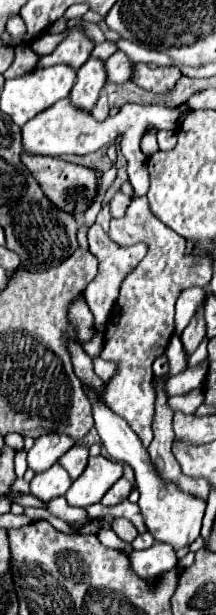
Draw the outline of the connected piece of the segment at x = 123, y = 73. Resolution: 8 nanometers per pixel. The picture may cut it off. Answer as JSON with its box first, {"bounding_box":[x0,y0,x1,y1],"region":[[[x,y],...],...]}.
{"bounding_box":[104,52,134,84],"region":[[[116,52],[112,54],[108,60],[104,60],[104,66],[108,70],[108,82],[114,84],[124,84],[128,80],[132,80],[132,72],[134,72],[134,62],[124,54],[124,52]]]}

